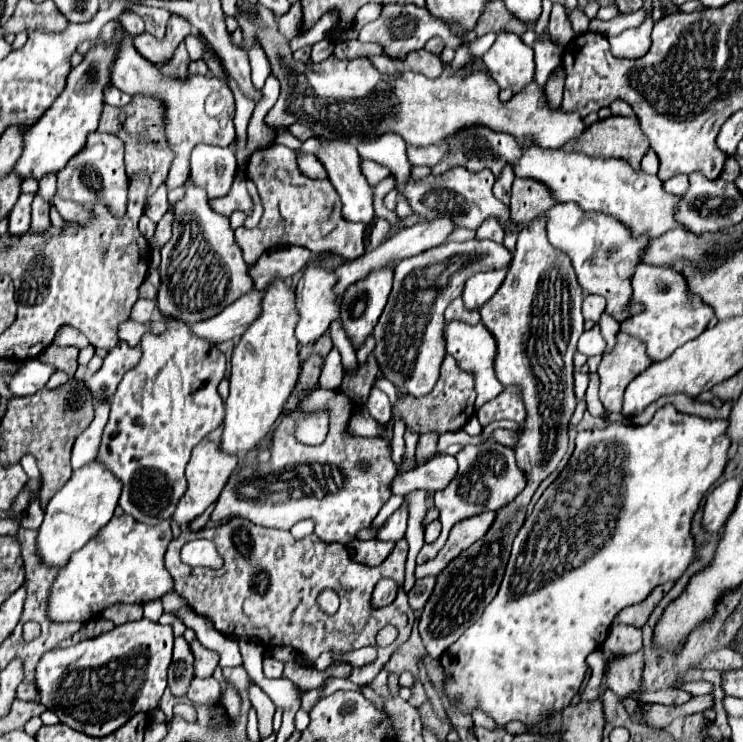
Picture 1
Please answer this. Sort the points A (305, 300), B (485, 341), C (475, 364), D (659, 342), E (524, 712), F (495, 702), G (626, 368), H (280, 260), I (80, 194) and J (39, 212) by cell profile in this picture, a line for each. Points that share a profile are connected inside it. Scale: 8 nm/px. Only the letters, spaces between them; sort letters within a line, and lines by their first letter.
A
B C
D
E F
G
H
I
J

